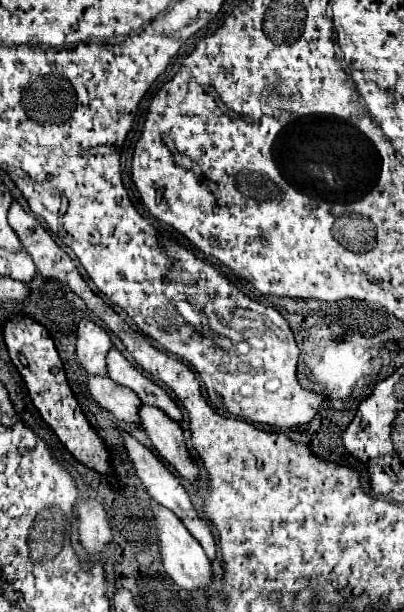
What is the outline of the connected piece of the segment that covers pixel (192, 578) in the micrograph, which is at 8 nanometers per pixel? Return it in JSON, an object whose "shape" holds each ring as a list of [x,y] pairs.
{"shape":[[[152,502],[150,508],[156,512],[156,522],[158,522],[158,534],[160,534],[160,552],[162,552],[162,560],[164,560],[164,568],[166,568],[166,574],[184,590],[188,592],[194,592],[194,590],[202,590],[206,588],[212,580],[214,580],[214,574],[212,574],[212,564],[208,560],[208,556],[204,554],[202,546],[194,540],[194,536],[186,530],[186,526],[182,524],[182,520],[170,512],[168,508]]]}

